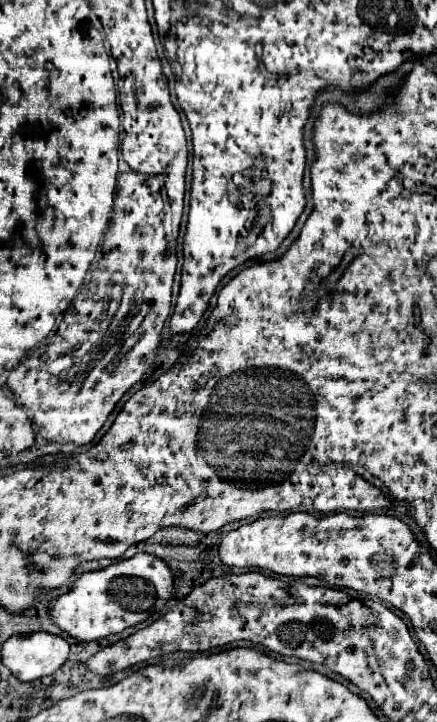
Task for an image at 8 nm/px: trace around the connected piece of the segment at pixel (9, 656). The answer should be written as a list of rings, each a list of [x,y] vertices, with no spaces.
[[[51,633],[13,635],[1,647],[3,665],[19,681],[35,681],[53,675],[69,655],[69,643]]]

